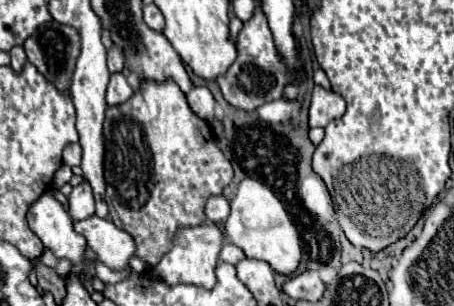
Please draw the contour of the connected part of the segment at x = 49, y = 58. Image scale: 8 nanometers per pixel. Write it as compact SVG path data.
M42 27L24 41L24 51L28 61L60 91L70 87L80 55L80 35L74 27Z

